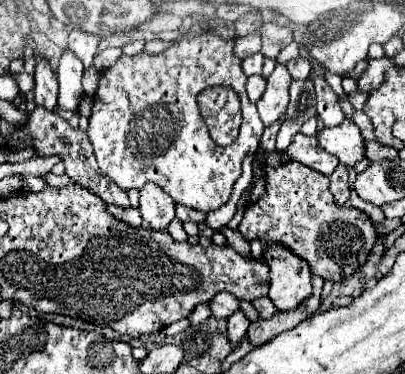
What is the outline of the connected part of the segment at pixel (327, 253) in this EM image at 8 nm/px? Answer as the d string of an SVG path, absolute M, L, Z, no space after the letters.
M300 162L268 168L268 196L244 212L238 230L246 240L254 240L256 236L266 244L282 242L300 258L308 260L312 274L322 276L324 280L342 282L366 262L378 236L372 220L364 212L352 206L344 208L334 204L328 180L328 176Z

